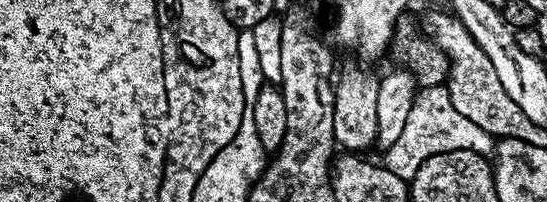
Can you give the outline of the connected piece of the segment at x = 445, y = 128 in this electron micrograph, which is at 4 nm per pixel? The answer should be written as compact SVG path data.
M426 86L417 93L414 104L410 108L410 116L406 116L406 124L402 128L402 136L387 147L383 165L394 176L410 180L418 172L418 168L430 156L445 154L451 150L469 150L475 154L491 155L494 150L494 139L478 124L466 120L450 104L450 96L444 86Z

